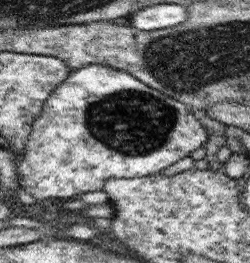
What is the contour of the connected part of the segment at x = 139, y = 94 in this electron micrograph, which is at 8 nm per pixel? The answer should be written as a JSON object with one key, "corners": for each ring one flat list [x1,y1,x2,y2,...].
{"corners":[[87,64,81,68,71,70,69,76,63,83,58,84,55,92,49,95,47,102,43,103,43,111,37,115,37,119,32,123,29,141,27,141,25,151,23,151,23,156,25,157,20,163,16,163,17,170,21,167,21,174,19,174,21,178,19,178,19,182,17,178,17,183,19,183,17,189,25,188,24,190,32,194,36,200,51,197,57,198,58,200,69,200,69,198,85,192,95,192,95,190,103,191,104,184,109,178,132,179,161,173,163,169,175,164,175,162,185,158,185,156,190,156,193,150,203,147,208,138,209,134,207,133,207,129,197,120,189,105,181,103,172,96,167,96,167,94,151,88,151,86,147,86,147,84,141,82,141,80,135,78,131,73,125,72,123,69,107,67,103,66,103,64]]}

